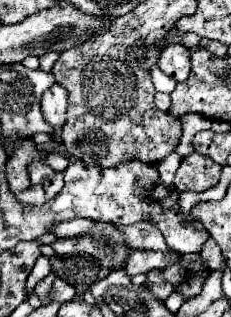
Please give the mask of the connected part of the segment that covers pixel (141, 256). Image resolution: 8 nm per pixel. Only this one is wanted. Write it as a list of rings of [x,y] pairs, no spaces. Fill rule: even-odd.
[[[133,250],[129,260],[127,260],[127,266],[125,266],[125,272],[129,276],[135,276],[135,274],[147,274],[149,270],[155,270],[155,268],[167,268],[171,264],[177,264],[179,262],[179,256],[177,254],[159,254],[159,252],[149,252],[149,250]]]

